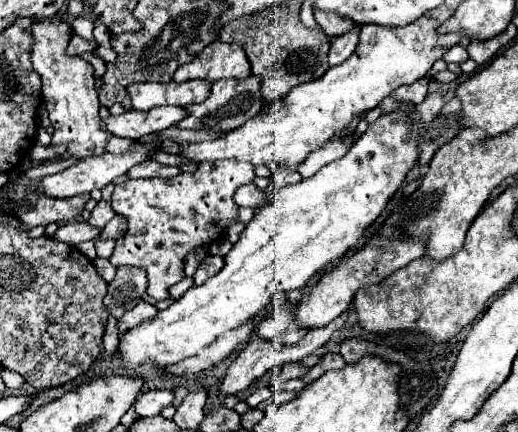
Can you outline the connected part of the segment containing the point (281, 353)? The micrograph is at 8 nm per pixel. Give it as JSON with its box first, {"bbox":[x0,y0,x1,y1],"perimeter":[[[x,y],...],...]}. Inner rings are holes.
{"bbox":[219,314,347,396],"perimeter":[[[343,314],[341,318],[337,318],[337,322],[331,322],[331,324],[325,326],[325,328],[309,330],[307,336],[305,336],[301,342],[293,344],[293,346],[283,346],[283,344],[271,342],[271,340],[253,340],[253,342],[249,342],[249,344],[243,348],[243,352],[235,358],[235,362],[227,368],[227,374],[225,374],[225,378],[223,378],[221,386],[219,386],[219,394],[221,394],[221,396],[239,396],[239,394],[241,394],[243,390],[247,390],[257,378],[265,376],[271,368],[283,366],[283,364],[287,364],[287,362],[299,362],[301,358],[313,354],[315,350],[319,350],[321,346],[325,346],[325,342],[333,336],[335,330],[339,330],[339,328],[343,326],[345,318],[347,318],[347,314]]]}

